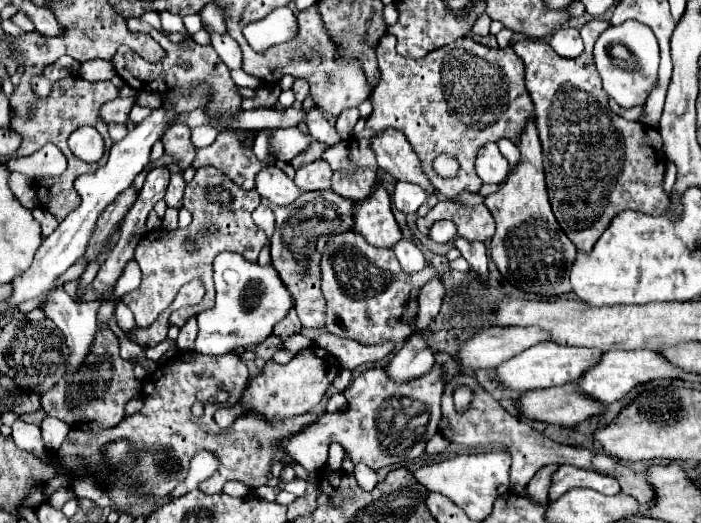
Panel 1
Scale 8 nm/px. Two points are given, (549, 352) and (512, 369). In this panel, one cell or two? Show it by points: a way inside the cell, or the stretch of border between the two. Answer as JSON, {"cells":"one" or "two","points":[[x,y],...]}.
{"cells":"one","points":[[531,358]]}

